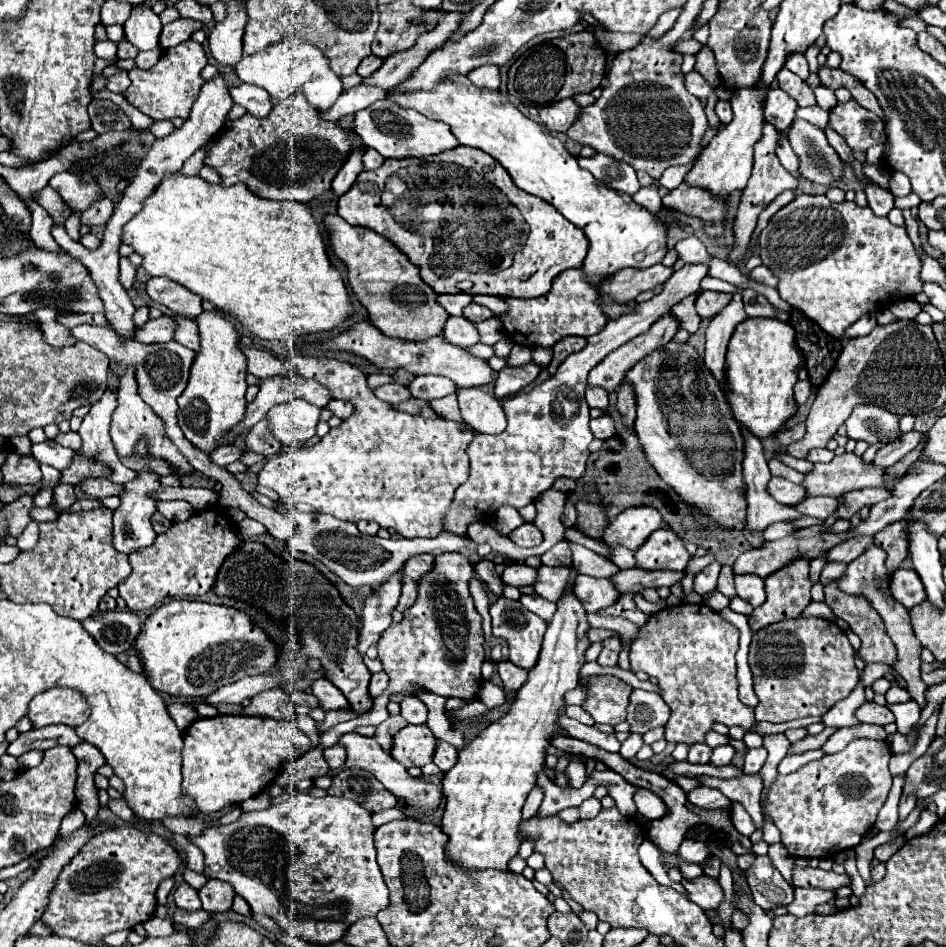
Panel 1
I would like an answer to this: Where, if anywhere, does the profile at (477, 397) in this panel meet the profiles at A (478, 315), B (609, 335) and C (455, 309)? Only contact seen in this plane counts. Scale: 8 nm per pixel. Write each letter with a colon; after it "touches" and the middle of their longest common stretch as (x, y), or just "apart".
A: apart
B: touches (506, 423)
C: apart

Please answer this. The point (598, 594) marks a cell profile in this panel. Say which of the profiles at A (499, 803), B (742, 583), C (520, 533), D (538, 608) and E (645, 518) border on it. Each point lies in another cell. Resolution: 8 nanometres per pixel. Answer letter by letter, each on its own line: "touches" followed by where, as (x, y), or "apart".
A: touches (578, 599)
B: apart
C: apart
D: apart
E: apart

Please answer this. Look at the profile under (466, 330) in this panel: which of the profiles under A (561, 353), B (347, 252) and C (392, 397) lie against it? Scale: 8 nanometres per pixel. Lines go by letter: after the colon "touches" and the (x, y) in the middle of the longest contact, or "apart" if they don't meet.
A: apart
B: touches (444, 325)
C: apart

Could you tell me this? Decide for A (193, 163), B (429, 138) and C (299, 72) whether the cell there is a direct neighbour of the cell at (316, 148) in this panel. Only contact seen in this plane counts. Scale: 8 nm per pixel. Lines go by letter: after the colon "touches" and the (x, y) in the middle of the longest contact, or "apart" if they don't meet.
A: touches (204, 156)
B: touches (360, 137)
C: touches (305, 97)

